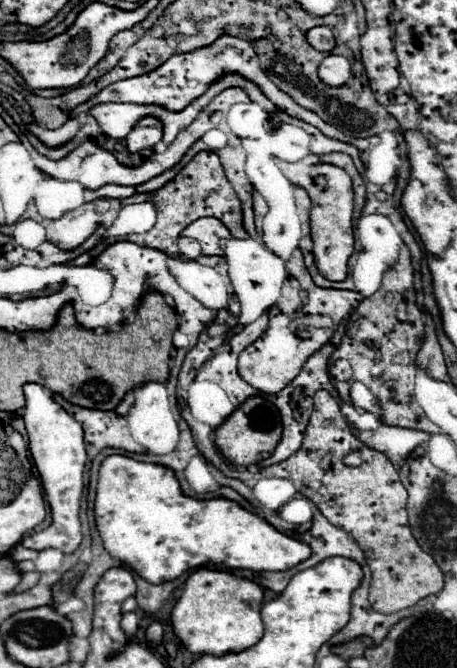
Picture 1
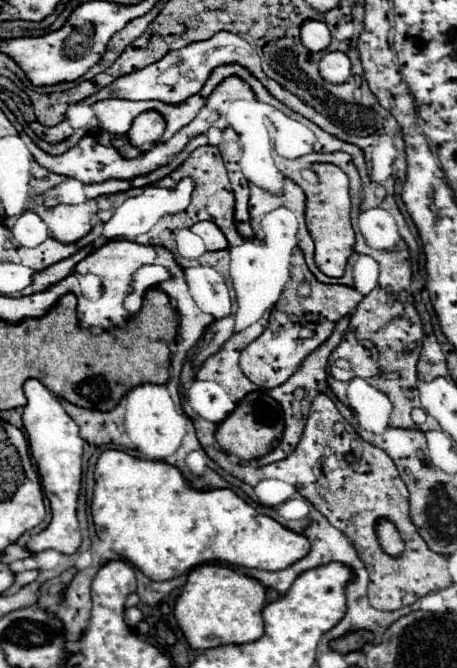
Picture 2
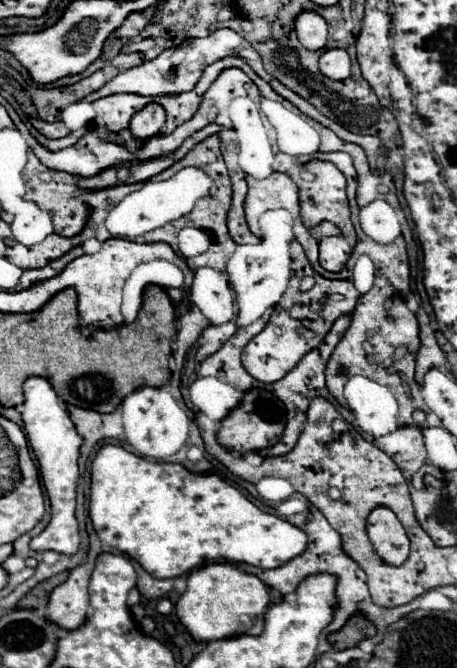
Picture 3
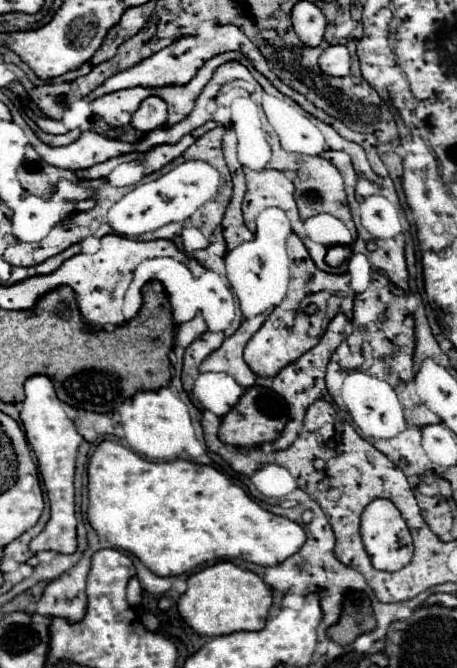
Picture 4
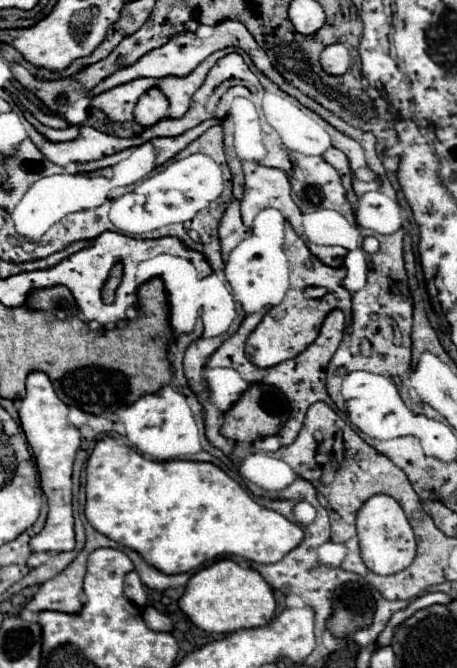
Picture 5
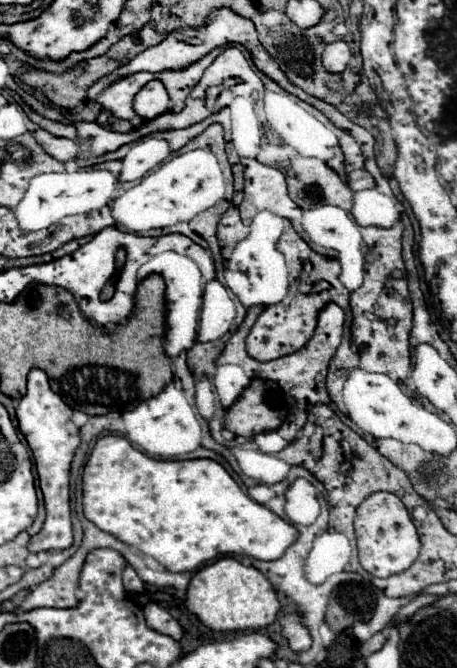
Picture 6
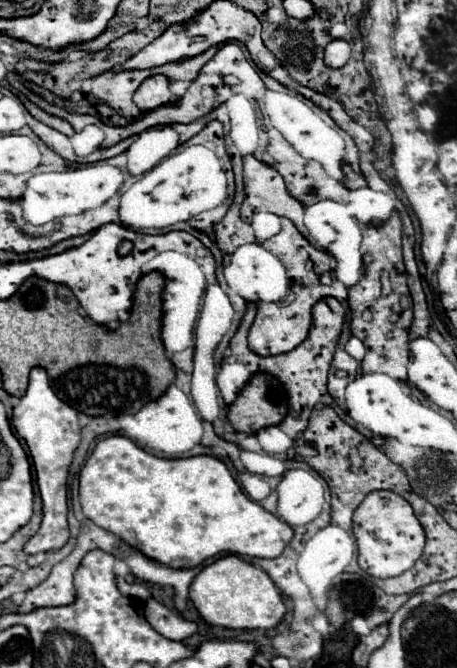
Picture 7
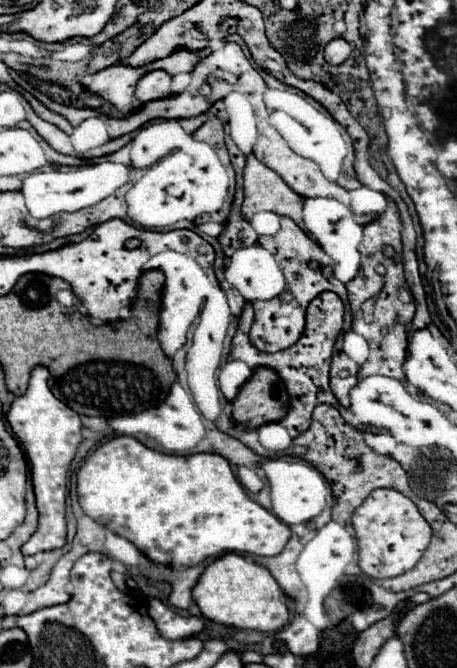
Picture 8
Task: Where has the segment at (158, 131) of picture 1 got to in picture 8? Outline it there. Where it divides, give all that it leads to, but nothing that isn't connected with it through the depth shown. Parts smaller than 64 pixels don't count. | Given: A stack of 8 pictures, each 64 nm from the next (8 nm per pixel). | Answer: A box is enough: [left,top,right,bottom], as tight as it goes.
[136,70,172,104]

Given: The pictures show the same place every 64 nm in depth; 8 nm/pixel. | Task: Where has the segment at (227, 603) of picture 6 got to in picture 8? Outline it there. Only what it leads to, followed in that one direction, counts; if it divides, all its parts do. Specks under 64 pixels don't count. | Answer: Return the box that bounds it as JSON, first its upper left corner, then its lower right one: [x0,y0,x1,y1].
[192,552,288,632]

